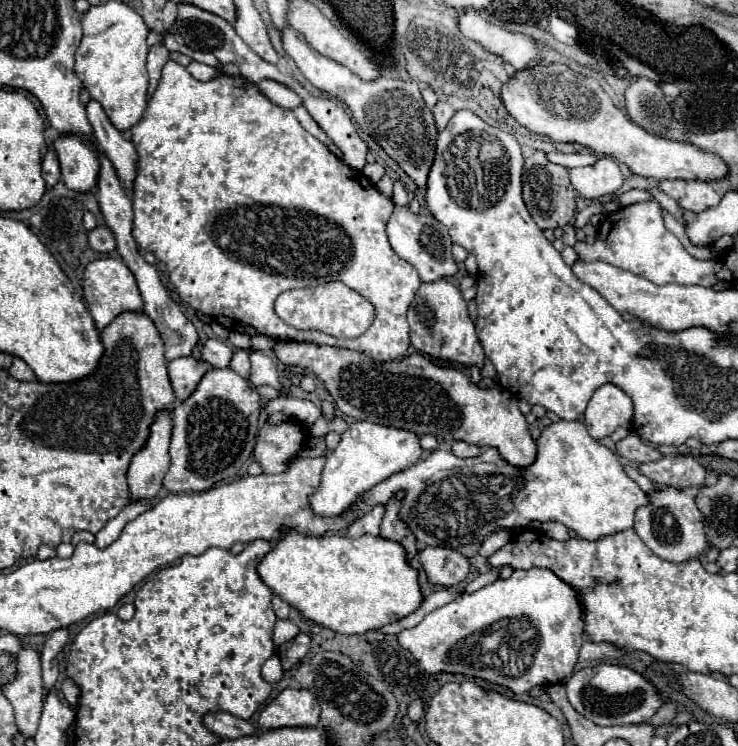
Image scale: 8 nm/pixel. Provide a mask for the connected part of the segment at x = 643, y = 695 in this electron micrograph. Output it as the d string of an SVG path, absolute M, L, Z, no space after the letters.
M597 664L593 668L583 668L575 672L565 686L567 686L567 698L571 706L581 716L585 716L587 720L599 726L647 722L663 706L663 698L659 696L651 680L619 664Z

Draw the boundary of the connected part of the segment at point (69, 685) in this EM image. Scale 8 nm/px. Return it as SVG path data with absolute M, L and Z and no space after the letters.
M65 680L63 684L61 684L61 692L63 692L63 696L65 696L65 700L71 704L71 706L75 706L77 704L77 698L79 698L79 688L77 688L77 684L73 682L73 680Z

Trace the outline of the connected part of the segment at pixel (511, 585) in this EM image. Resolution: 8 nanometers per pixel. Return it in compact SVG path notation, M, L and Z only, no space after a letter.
M515 570L509 580L497 580L433 610L415 628L399 632L397 642L401 648L407 648L429 674L463 674L467 678L481 678L505 686L513 694L527 694L535 686L547 688L571 676L583 644L581 616L583 610L577 602L575 590L559 580L551 570Z

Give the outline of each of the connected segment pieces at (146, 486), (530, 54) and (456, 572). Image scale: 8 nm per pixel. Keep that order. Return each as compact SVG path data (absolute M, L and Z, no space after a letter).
M159 410L149 426L149 438L145 446L131 458L127 482L131 488L131 502L153 498L161 480L169 468L169 442L171 442L173 422L171 410Z
M459 10L455 20L465 38L481 44L487 54L503 58L515 70L531 68L541 62L541 46L527 34L511 32L499 24L493 24L475 10Z
M427 546L421 550L421 564L429 576L429 582L439 586L455 586L469 574L469 558L451 548Z

